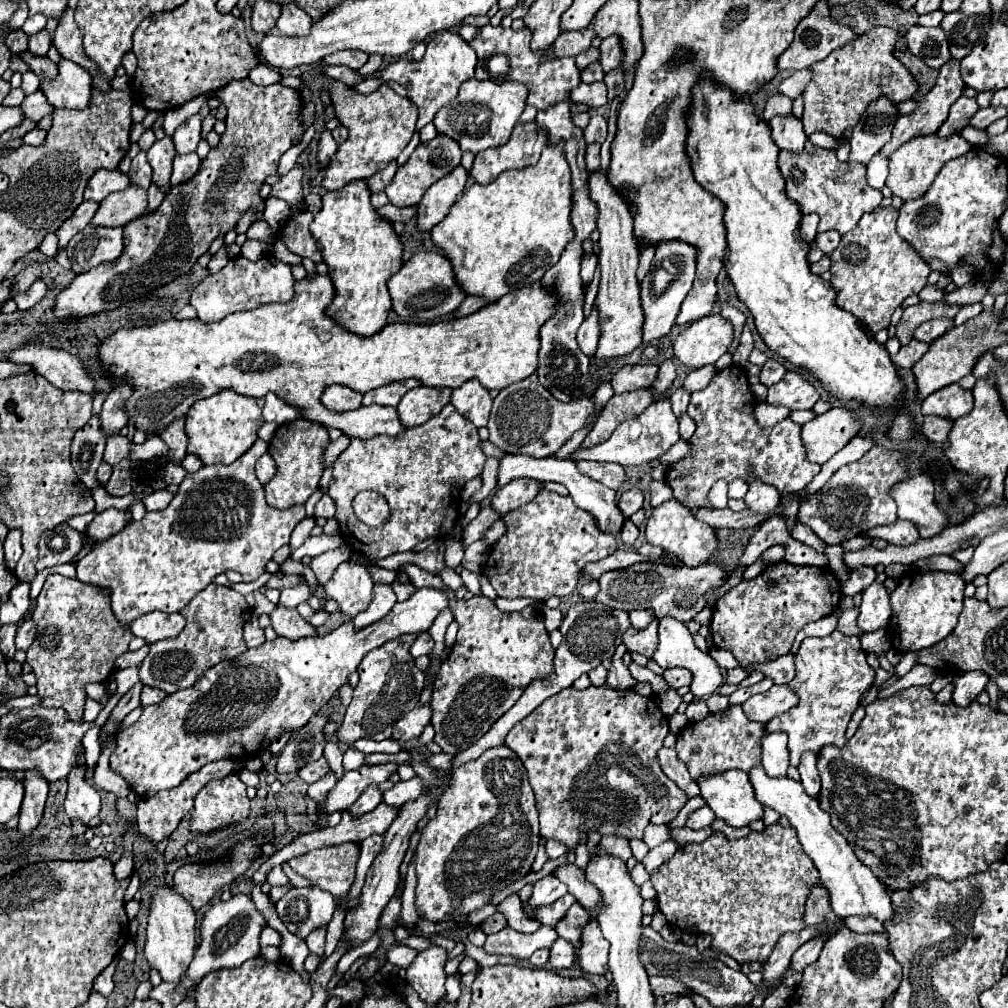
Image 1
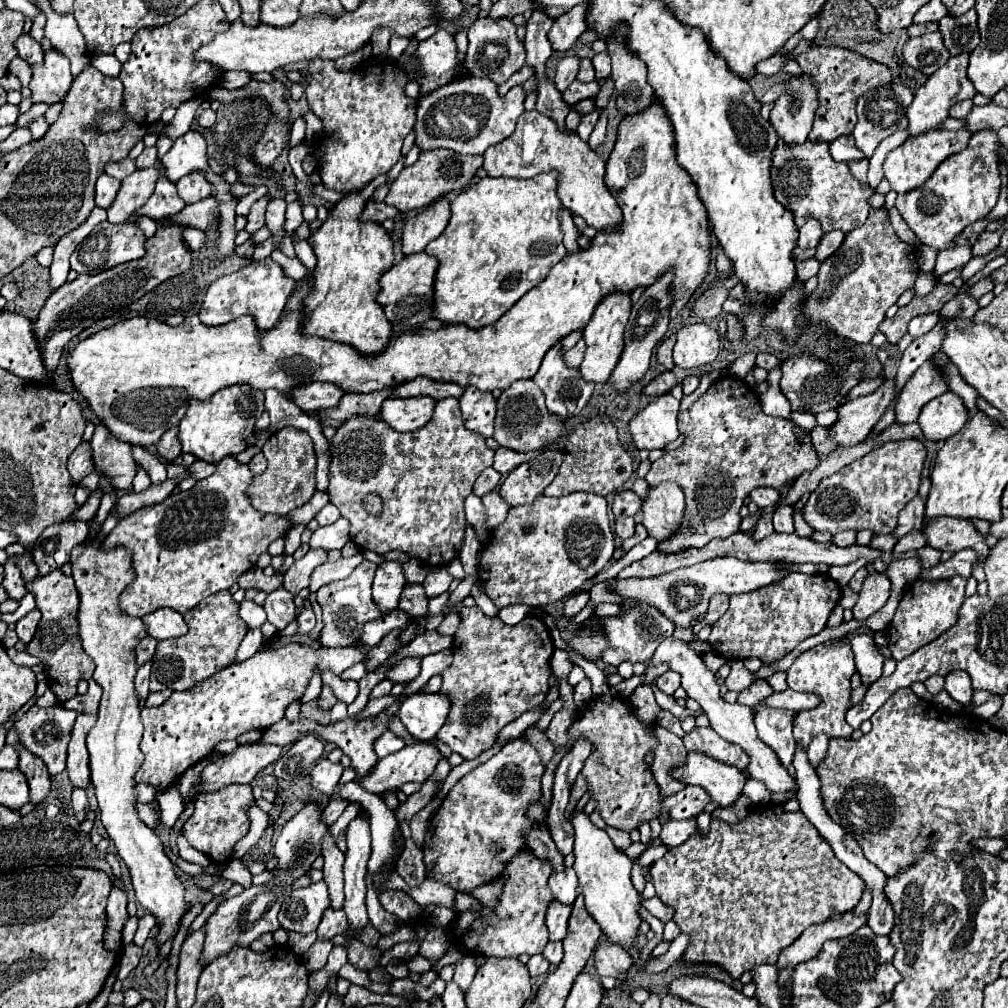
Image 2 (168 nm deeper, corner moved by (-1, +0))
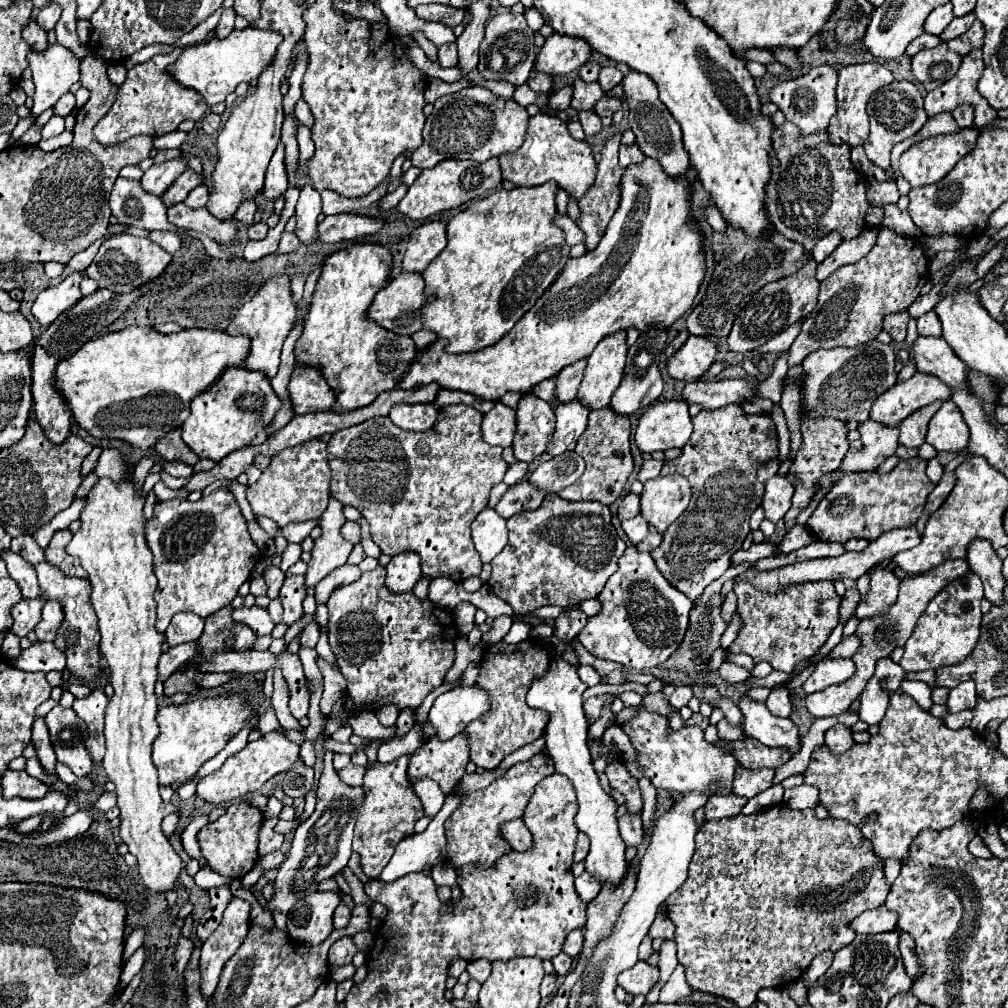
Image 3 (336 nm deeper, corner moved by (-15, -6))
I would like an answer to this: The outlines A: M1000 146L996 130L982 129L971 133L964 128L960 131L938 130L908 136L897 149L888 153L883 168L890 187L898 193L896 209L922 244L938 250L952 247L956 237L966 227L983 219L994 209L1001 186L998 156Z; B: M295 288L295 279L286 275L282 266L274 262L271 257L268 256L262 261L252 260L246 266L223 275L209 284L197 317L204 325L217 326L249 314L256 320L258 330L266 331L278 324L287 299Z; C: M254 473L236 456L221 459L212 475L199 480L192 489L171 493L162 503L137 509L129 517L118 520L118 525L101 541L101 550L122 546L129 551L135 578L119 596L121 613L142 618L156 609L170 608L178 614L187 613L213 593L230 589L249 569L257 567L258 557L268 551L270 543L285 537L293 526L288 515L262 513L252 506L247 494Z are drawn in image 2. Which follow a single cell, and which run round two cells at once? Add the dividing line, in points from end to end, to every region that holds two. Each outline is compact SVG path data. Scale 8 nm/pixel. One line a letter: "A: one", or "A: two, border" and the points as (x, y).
A: two, border (972, 133), (967, 145), (957, 153), (948, 156), (919, 186), (908, 192), (898, 194)
B: one
C: one

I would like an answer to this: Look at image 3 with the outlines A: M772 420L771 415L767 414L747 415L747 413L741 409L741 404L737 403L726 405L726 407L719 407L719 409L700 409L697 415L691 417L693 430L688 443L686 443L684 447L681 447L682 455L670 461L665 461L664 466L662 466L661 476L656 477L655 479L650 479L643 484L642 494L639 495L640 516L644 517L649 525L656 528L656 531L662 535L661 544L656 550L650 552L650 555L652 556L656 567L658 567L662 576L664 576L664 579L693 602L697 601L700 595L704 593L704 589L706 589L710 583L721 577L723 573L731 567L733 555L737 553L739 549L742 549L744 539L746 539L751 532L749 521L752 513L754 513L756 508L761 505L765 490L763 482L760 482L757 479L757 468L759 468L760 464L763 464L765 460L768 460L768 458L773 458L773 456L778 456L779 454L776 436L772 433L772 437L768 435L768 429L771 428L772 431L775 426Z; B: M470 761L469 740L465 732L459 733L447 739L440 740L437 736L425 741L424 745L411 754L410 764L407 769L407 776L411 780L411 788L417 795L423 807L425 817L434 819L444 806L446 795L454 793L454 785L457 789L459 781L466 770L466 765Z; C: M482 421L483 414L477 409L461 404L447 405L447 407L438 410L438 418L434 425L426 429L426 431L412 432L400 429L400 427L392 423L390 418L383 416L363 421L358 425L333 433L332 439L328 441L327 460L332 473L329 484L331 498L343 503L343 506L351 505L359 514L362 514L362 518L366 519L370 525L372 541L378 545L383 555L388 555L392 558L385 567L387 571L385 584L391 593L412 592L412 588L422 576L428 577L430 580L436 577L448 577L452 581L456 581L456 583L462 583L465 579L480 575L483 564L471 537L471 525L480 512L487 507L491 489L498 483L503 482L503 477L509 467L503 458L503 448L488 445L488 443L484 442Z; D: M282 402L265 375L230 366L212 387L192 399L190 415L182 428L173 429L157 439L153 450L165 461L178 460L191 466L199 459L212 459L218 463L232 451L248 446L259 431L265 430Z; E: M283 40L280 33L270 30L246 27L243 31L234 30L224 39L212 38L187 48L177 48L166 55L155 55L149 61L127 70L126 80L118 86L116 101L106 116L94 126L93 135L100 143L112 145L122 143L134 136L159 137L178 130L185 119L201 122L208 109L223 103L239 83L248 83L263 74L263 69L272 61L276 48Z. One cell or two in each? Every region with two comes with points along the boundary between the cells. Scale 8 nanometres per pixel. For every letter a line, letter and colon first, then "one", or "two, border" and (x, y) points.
A: two, border (661, 476), (672, 472), (680, 474), (687, 481), (691, 493), (683, 512), (661, 534)
B: two, border (411, 780), (429, 777), (446, 794)
C: two, border (391, 557), (406, 550), (413, 550), (419, 556), (420, 570), (423, 575)
D: two, border (181, 428), (181, 440), (199, 458)
E: two, border (184, 48), (166, 68), (166, 71), (182, 86), (193, 89), (208, 108)

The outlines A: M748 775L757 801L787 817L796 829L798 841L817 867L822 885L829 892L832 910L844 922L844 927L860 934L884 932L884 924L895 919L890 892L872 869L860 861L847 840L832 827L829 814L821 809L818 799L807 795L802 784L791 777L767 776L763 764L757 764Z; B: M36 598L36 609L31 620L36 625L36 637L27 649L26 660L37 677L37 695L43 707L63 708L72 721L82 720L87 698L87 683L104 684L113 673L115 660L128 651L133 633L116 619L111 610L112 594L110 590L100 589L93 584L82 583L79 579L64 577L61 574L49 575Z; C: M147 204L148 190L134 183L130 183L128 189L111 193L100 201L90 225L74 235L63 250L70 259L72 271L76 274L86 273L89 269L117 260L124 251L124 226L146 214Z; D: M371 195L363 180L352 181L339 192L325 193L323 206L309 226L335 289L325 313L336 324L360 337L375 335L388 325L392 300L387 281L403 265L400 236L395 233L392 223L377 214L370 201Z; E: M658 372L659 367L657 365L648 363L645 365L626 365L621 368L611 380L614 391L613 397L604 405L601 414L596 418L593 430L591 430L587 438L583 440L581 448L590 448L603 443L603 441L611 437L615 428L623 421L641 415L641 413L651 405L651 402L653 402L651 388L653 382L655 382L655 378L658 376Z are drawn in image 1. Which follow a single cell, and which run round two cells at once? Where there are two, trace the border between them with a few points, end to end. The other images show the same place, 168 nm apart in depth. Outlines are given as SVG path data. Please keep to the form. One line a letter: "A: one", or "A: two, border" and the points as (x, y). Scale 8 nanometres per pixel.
A: two, border (843, 921), (850, 915), (872, 914), (884, 923)
B: one
C: two, border (90, 224), (107, 226), (123, 226)
D: one
E: two, border (650, 389), (648, 387), (638, 388), (614, 394)

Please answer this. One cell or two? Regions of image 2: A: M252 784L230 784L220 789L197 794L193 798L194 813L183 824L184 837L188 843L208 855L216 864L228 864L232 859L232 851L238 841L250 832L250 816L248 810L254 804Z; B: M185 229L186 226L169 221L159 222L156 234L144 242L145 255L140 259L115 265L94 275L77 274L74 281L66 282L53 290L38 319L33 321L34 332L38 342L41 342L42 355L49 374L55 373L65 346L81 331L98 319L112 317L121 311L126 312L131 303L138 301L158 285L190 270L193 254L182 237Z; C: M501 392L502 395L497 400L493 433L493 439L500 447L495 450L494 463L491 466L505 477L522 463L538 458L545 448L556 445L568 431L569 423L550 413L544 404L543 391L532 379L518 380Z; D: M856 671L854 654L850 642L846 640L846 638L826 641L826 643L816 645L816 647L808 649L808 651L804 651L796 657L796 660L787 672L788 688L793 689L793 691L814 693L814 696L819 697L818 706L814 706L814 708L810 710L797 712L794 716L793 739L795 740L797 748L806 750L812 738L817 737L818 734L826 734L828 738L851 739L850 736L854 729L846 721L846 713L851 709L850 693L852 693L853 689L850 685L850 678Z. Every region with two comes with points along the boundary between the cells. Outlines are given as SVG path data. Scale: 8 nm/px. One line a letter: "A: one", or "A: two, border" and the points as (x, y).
A: one
B: one
C: two, border (500, 447), (505, 446), (520, 452), (540, 448), (543, 450)
D: one

